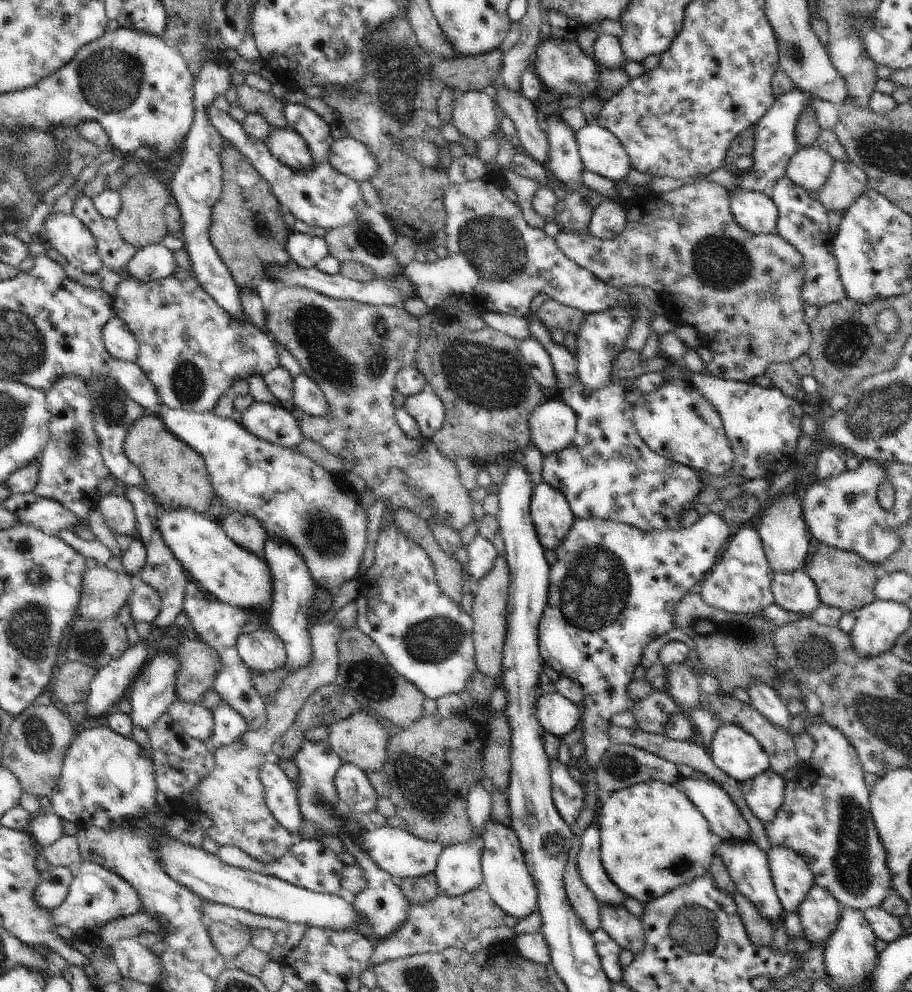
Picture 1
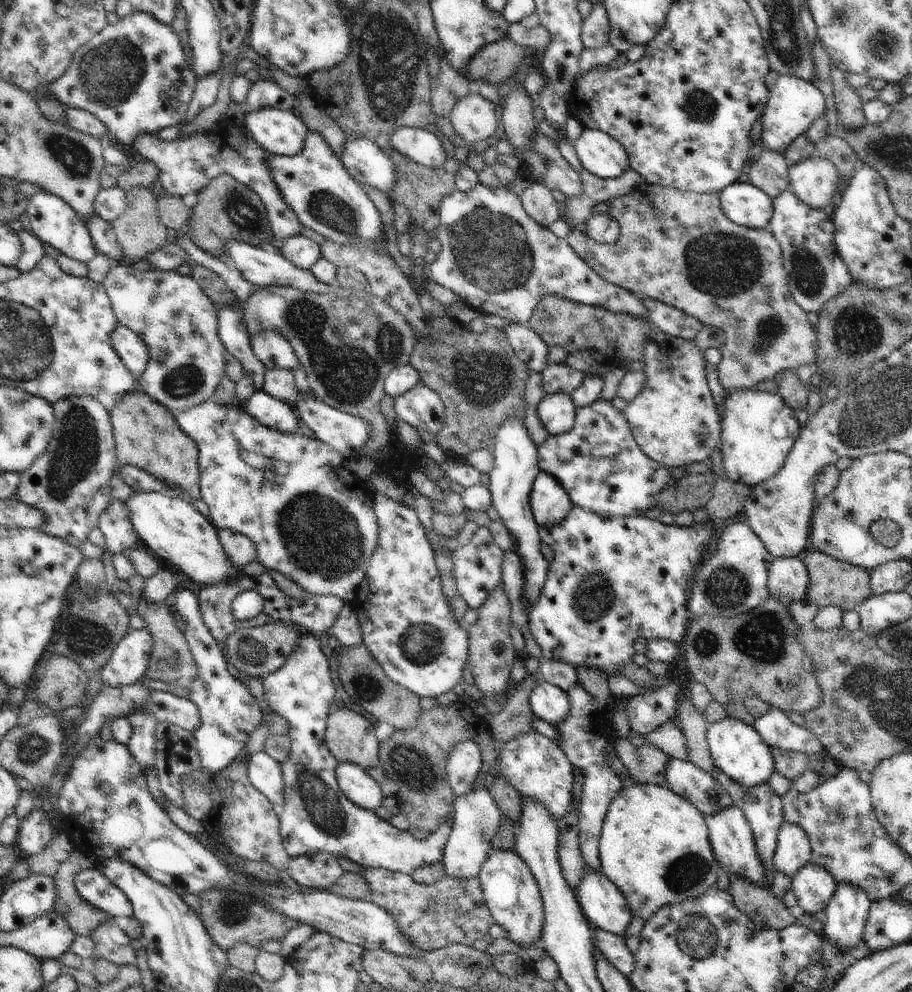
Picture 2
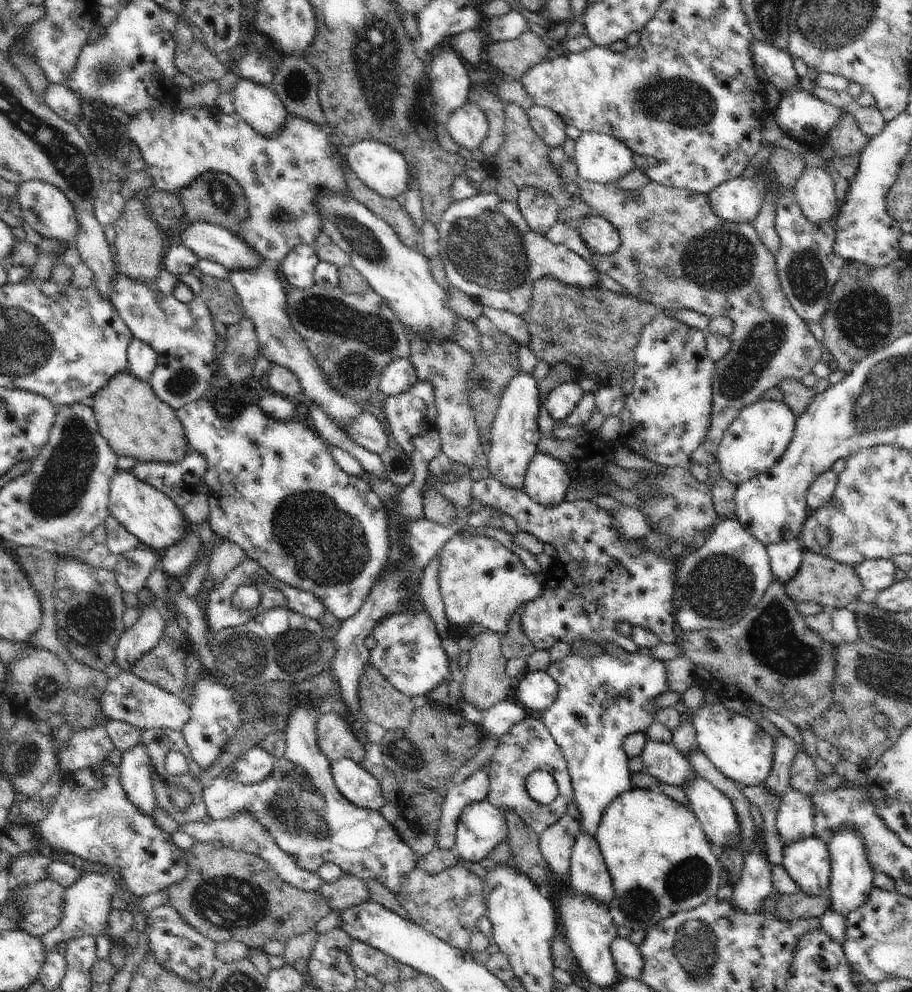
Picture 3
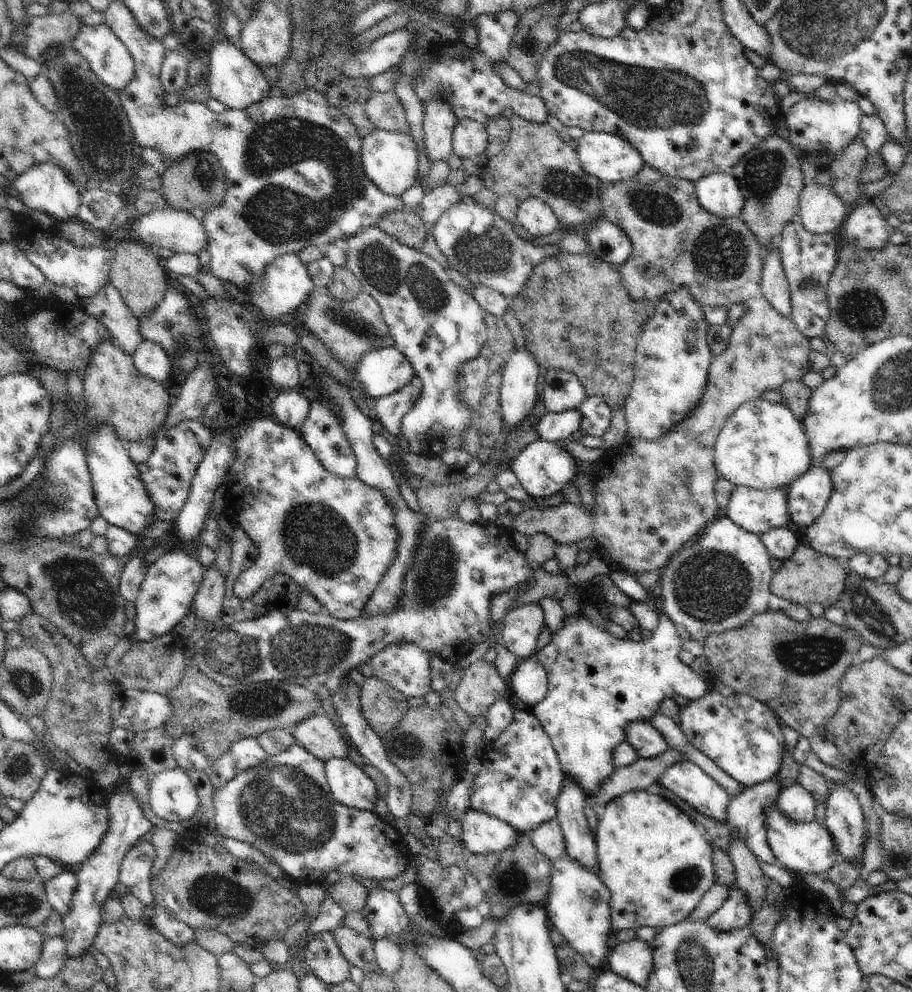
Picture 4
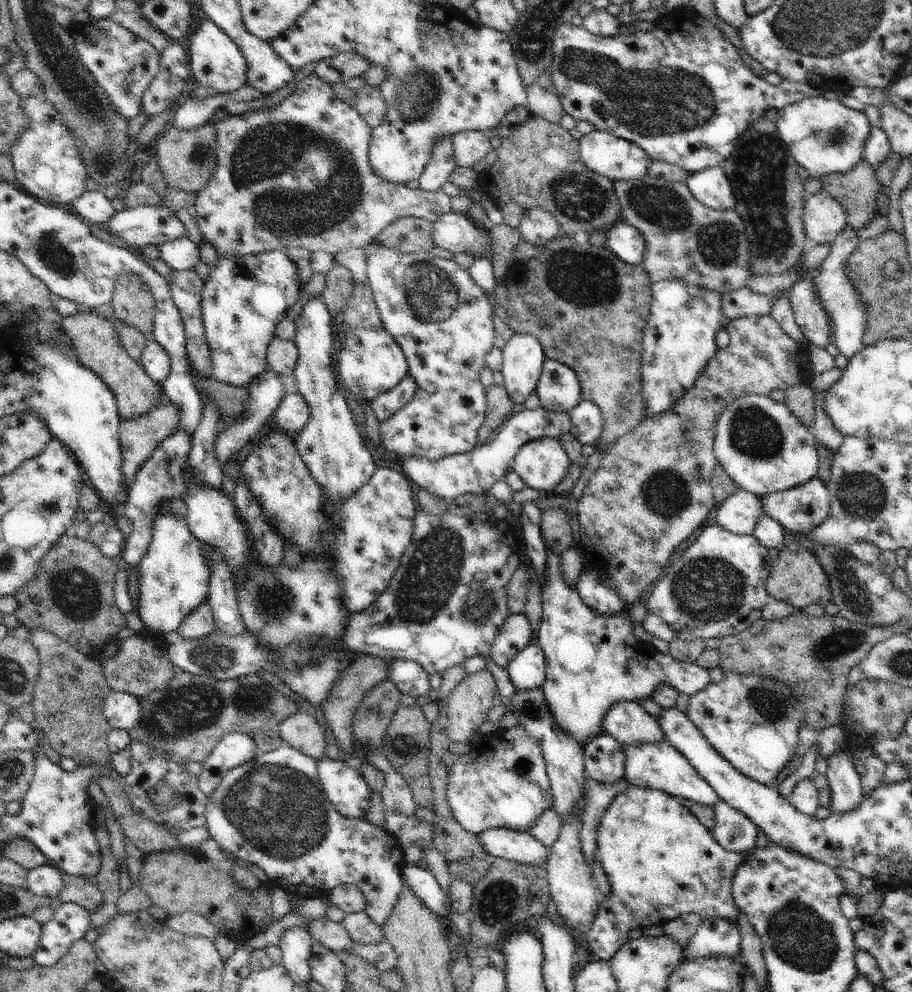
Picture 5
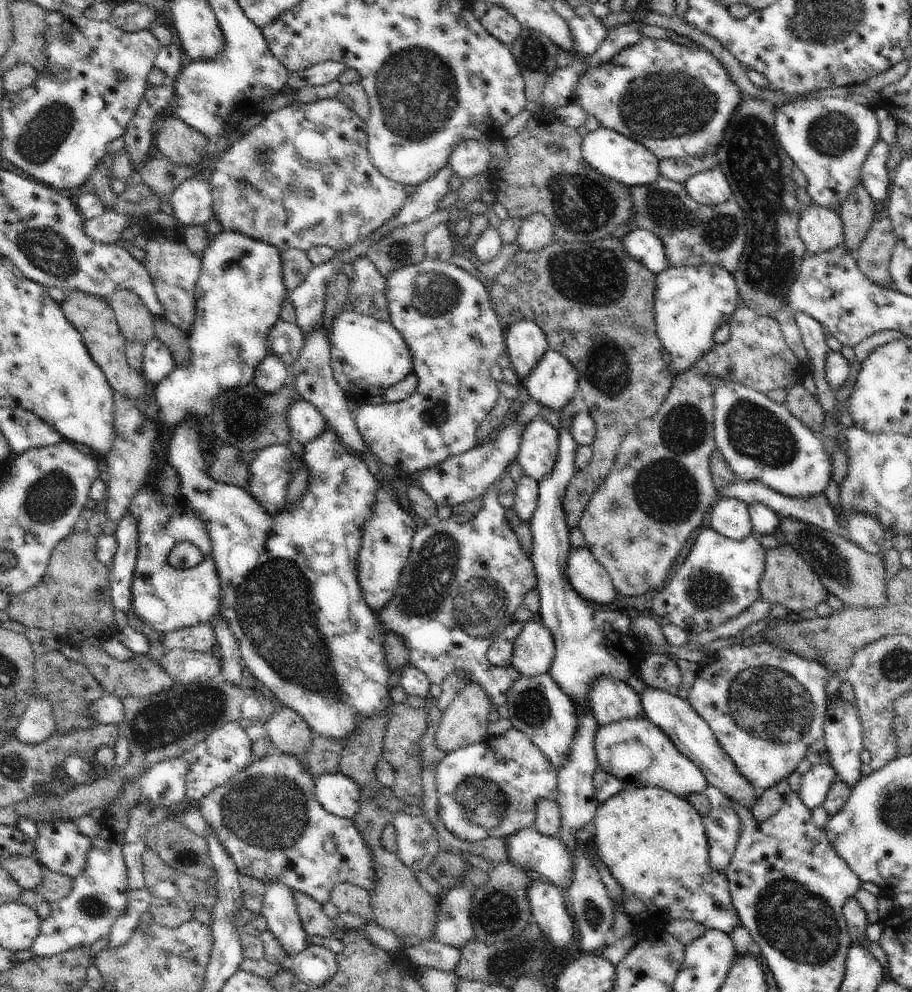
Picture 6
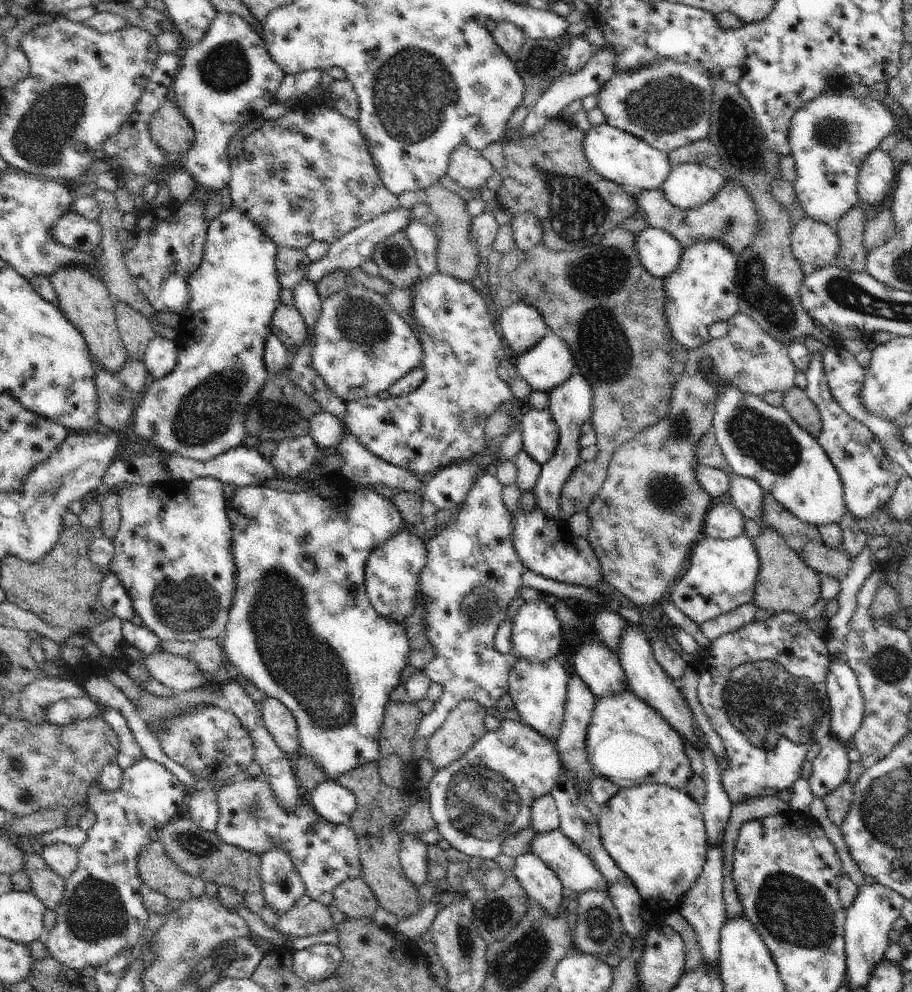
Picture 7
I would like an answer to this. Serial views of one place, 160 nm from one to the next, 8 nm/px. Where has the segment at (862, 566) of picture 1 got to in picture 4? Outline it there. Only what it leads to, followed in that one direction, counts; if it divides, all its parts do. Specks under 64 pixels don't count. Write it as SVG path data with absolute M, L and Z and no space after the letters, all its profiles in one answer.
M800 544L794 555L783 562L780 571L772 578L770 589L771 594L787 599L799 606L817 603L824 608L834 607L847 588L848 576L845 562L821 554L810 546Z

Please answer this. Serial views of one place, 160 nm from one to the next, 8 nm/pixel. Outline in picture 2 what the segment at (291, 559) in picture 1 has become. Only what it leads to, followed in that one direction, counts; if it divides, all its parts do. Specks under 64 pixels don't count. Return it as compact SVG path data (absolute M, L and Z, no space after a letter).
M302 630L284 666L262 680L269 707L285 718L291 727L288 734L291 749L282 764L285 801L282 808L278 809L284 848L290 859L319 852L336 858L341 854L363 868L412 875L417 868L441 860L454 823L454 812L431 837L416 839L408 831L394 827L389 821L356 806L346 798L339 789L335 775L340 762L325 743L325 728L335 693L328 661L317 636Z

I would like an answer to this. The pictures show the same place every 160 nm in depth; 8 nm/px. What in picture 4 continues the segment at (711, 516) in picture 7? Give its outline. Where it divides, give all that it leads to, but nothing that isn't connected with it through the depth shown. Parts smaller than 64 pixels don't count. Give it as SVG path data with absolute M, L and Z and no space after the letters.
M786 485L768 490L735 487L722 514L741 529L758 536L777 528L791 528L791 512L788 508L790 487Z

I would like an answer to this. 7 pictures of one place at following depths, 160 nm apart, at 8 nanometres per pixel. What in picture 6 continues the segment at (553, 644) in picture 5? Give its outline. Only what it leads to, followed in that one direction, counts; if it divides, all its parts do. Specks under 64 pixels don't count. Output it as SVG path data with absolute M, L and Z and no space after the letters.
M570 402L562 411L559 412L560 416L562 416L561 421L563 422L563 427L558 429L559 432L559 451L558 451L558 458L556 459L556 464L554 465L554 470L552 474L549 474L547 477L544 477L542 480L539 480L539 497L538 497L538 504L536 512L534 512L532 520L531 520L531 527L530 530L533 536L533 548L532 552L529 555L529 558L534 565L535 575L537 578L536 588L539 592L540 602L539 602L539 615L541 621L544 623L544 626L547 627L550 633L552 633L552 638L554 639L555 644L555 657L553 658L552 664L550 668L547 670L547 673L552 677L552 680L556 682L556 684L562 689L562 692L571 698L573 703L577 704L577 708L579 710L590 709L591 702L589 699L589 693L591 692L591 688L595 684L595 681L598 681L602 677L612 677L614 680L622 681L627 684L628 678L633 675L638 675L639 672L639 664L642 662L642 659L648 655L648 652L644 650L643 646L638 642L635 634L632 632L631 629L631 617L632 615L628 615L622 612L608 612L608 610L594 610L590 604L586 604L585 600L574 590L572 583L569 581L568 575L565 573L566 567L568 566L568 557L571 551L571 544L569 541L569 528L566 522L566 517L564 514L563 509L563 496L565 495L565 490L567 489L568 483L570 479L574 476L576 470L574 469L574 455L576 450L578 450L579 444L575 441L575 438L572 438L571 430L571 418L577 413L576 410L572 412Z

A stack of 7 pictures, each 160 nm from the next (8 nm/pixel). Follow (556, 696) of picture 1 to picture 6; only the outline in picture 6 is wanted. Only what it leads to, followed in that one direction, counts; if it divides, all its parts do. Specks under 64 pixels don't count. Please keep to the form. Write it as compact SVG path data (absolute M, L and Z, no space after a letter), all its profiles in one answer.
M527 621L514 643L511 666L522 677L537 677L547 672L555 657L552 633L542 621Z

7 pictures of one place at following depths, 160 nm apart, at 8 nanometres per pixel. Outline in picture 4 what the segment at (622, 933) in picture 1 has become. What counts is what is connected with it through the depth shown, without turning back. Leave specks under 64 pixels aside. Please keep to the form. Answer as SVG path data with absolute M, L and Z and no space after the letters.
M566 776L564 784L556 803L556 820L560 823L564 835L567 855L575 863L598 876L599 862L595 835L590 831L584 815L588 796Z

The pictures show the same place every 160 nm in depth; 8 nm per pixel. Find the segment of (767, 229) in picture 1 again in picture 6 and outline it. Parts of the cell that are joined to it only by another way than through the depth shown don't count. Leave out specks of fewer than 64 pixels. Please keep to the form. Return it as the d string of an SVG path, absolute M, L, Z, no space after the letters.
M717 167L700 171L691 176L682 186L700 207L715 207L733 197L728 179Z

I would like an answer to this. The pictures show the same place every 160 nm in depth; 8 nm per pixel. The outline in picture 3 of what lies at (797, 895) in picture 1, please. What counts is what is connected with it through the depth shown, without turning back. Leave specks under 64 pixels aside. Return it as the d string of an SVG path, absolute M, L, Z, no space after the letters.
M787 790L780 800L776 829L783 846L810 838L814 831L814 804L810 795L800 790Z

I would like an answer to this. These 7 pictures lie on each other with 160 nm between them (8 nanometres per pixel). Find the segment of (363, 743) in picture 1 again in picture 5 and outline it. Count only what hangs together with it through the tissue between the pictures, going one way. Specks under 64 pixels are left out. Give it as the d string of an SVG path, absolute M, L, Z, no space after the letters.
M306 712L294 713L279 725L280 736L296 750L315 758L318 762L326 756L326 738L323 726L312 714Z

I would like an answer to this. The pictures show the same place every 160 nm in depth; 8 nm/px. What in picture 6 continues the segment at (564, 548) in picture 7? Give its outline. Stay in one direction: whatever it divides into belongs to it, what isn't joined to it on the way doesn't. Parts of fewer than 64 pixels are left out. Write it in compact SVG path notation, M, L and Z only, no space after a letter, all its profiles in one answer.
M588 547L572 549L565 573L574 590L584 599L602 606L616 600L617 590L608 571L594 558Z

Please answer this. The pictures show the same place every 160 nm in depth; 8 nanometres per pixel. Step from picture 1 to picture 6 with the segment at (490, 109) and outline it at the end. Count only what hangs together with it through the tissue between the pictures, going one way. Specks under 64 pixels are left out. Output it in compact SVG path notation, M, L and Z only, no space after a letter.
M476 139L461 140L450 153L448 164L460 178L468 179L488 171L491 159L488 142Z

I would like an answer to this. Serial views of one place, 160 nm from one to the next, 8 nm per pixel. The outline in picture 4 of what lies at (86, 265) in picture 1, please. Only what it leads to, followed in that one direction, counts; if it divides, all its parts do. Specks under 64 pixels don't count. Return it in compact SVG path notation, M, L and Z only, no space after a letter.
M42 163L30 167L24 174L16 177L11 184L16 188L20 199L30 210L45 212L60 222L77 220L81 194L76 185L67 177L65 172L54 166L54 163Z

